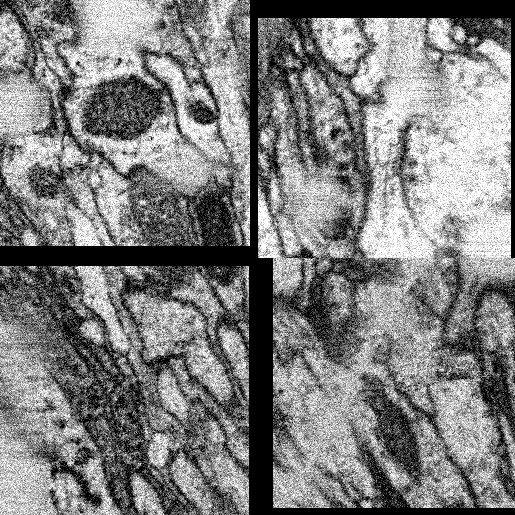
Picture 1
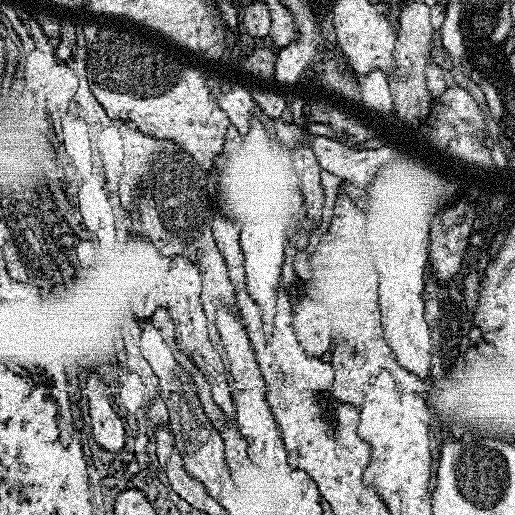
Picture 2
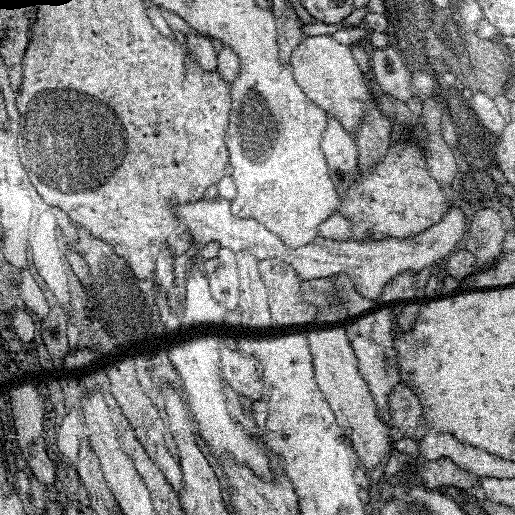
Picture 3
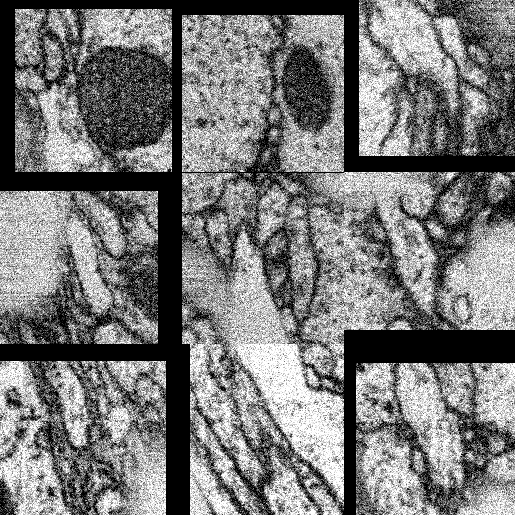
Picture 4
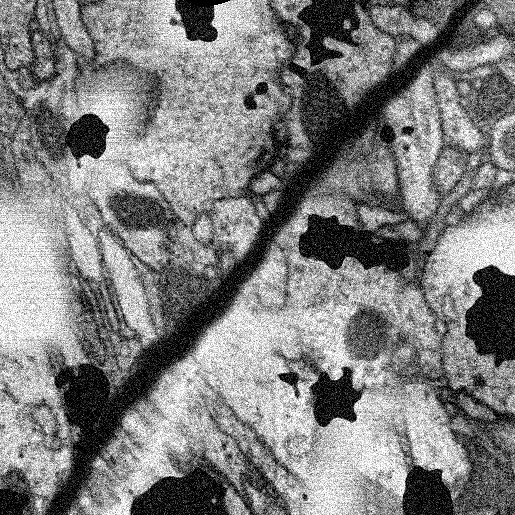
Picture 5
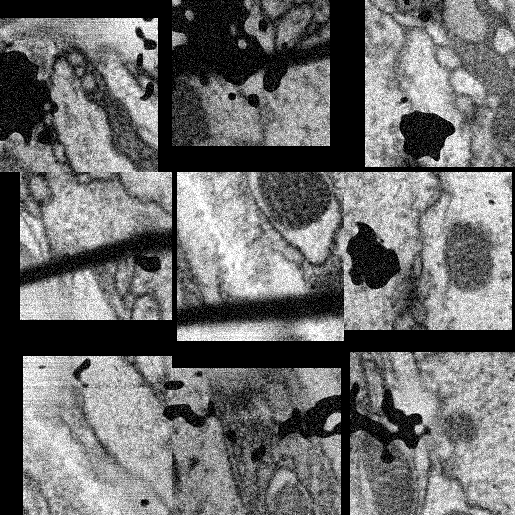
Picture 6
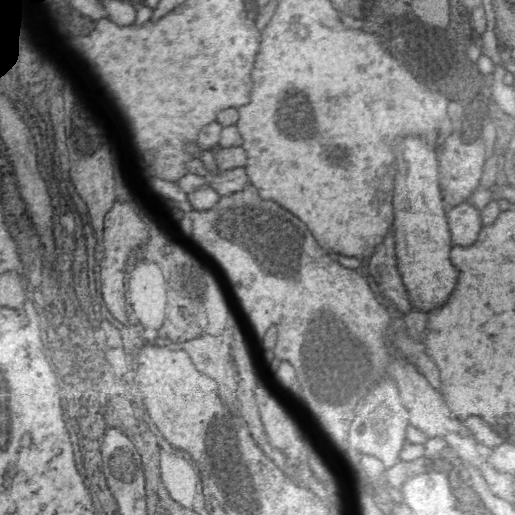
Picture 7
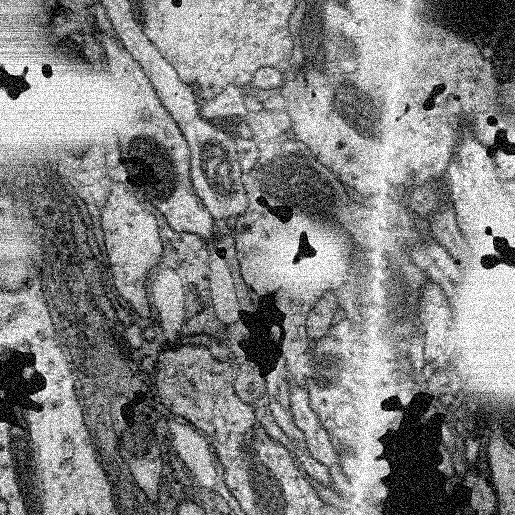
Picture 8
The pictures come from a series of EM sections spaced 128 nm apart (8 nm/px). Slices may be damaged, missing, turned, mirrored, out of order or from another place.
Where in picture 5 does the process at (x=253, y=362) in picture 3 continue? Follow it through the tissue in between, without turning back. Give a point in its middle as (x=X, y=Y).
(x=290, y=350)

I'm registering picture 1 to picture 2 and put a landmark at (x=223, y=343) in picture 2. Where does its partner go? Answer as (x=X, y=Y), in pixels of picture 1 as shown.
(x=240, y=393)

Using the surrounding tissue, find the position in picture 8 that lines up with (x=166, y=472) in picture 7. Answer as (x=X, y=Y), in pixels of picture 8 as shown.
(x=189, y=454)

